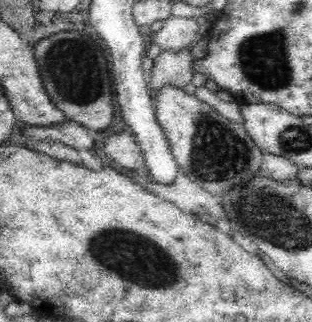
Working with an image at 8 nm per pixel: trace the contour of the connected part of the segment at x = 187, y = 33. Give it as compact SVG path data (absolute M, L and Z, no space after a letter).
M169 16L164 20L164 26L156 32L147 33L148 46L158 46L160 51L181 51L189 48L189 44L199 37L199 25L196 18L179 18Z

